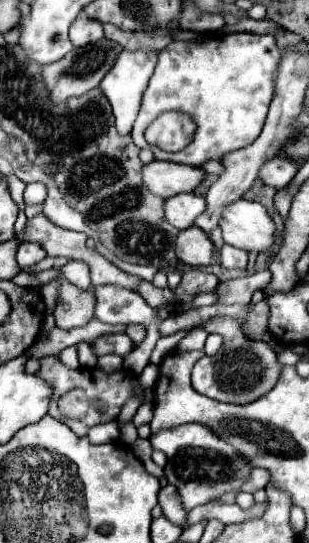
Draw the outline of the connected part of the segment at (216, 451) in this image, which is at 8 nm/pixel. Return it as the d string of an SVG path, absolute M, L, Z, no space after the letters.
M184 424L172 430L162 430L160 434L150 436L150 442L154 450L166 454L168 464L164 474L168 482L178 488L186 512L200 504L208 504L212 498L218 498L228 490L238 490L250 474L248 462L244 462L244 458L240 458L232 446L220 442L220 438L216 438L206 426L200 424Z

